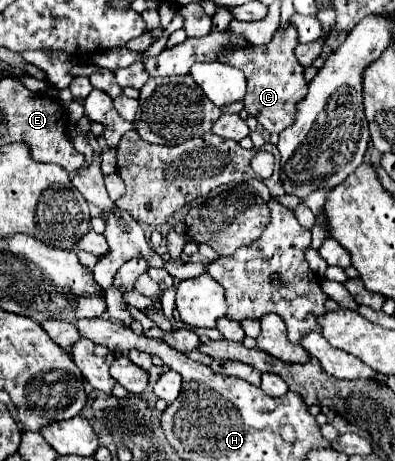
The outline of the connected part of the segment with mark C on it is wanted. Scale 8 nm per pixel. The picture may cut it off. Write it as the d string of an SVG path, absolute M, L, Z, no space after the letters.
M287 27L283 33L275 33L275 37L271 39L271 43L267 45L253 45L251 49L231 49L221 53L221 63L229 63L237 69L241 69L247 77L247 95L243 99L245 109L255 115L255 119L269 131L269 133L281 133L287 125L293 123L295 119L295 103L301 101L307 95L307 81L303 79L303 67L299 65L299 61L295 59L295 49L297 45L297 31L295 27Z

